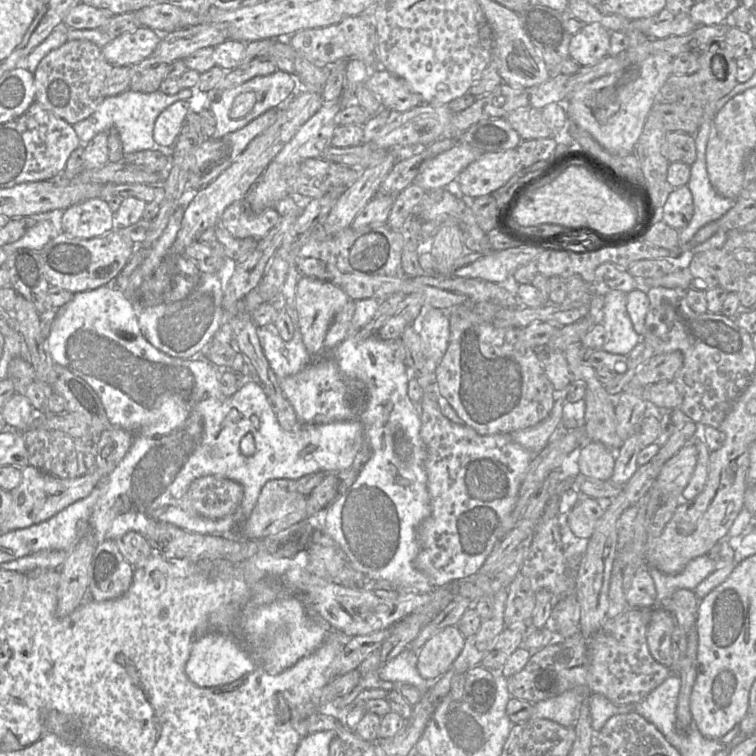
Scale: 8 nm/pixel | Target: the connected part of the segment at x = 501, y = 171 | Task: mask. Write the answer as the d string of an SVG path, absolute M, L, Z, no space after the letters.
M516 149L483 153L459 175L459 190L463 198L492 195L519 169L520 158Z

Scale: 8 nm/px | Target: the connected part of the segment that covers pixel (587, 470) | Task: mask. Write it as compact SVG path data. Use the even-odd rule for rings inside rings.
M589 441L581 447L578 465L581 475L609 480L614 471L616 453L601 442Z

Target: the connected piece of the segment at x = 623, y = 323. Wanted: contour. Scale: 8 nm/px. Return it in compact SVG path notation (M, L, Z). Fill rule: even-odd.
M613 290L605 295L602 324L606 342L602 350L617 355L627 355L642 338L633 328L626 309L627 293Z

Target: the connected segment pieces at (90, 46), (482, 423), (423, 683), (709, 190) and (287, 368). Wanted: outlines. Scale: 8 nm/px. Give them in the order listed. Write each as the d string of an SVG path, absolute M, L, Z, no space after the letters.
M87 40L67 41L46 55L33 73L35 102L71 125L80 122L105 99L105 80L114 67L96 44Z
M471 306L448 310L450 337L435 375L440 395L455 411L463 425L480 435L509 434L533 426L545 419L555 403L555 389L548 379L538 350L520 341L521 328L497 327L481 318Z
M405 649L396 658L385 662L377 671L377 679L393 683L408 683L422 694L434 685L436 680L423 678L417 669L418 651Z
M707 117L695 137L696 160L691 164L690 179L687 183L693 197L694 213L689 224L679 231L680 245L691 241L695 233L721 218L736 203L736 199L724 197L716 192L710 183L706 170L706 146L714 117Z
M273 324L257 328L257 335L264 355L278 378L296 374L313 363L313 359L326 357L326 352L324 356L310 355L298 329L289 341L276 333Z

